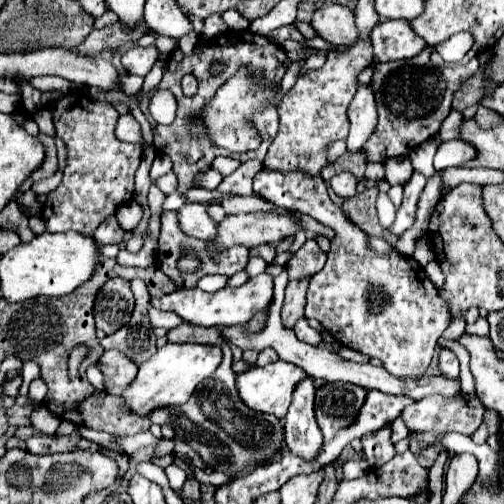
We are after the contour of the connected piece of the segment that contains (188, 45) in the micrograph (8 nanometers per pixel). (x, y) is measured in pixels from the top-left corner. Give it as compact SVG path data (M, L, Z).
M192 31L191 33L183 37L181 41L179 41L178 46L182 53L184 54L184 56L189 57L189 55L193 53L193 50L195 46L198 44L198 41L199 41L198 34L195 31Z

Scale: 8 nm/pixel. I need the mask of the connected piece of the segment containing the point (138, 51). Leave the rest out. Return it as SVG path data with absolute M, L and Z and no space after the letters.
M135 45L123 55L123 65L129 73L145 77L151 71L151 67L157 63L157 59L159 59L159 51L155 45L149 45L149 47Z

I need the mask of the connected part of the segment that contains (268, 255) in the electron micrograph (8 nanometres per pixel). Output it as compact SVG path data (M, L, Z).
M269 244L260 245L249 250L249 258L254 256L262 257L269 265L273 263L275 255L276 249Z

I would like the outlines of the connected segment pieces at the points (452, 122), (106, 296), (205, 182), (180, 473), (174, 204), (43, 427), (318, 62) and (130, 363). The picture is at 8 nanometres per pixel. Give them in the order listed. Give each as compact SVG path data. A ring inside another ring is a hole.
M452 110L449 115L442 122L441 128L439 130L442 141L448 141L458 138L459 127L463 117L455 110Z
M111 279L99 291L95 299L95 323L97 329L103 329L107 335L121 329L135 309L135 297L131 283L125 279Z
M207 169L205 173L201 173L199 177L197 177L197 181L193 183L193 187L191 189L209 189L209 191L213 191L217 185L221 183L221 175L217 173L217 171L213 171L213 169Z
M177 465L165 467L165 475L167 475L169 485L171 485L173 489L179 489L179 487L185 483L185 479L187 479L187 471L181 469L181 467L177 467Z
M171 193L167 195L165 203L163 203L163 211L169 211L169 209L179 209L179 205L185 205L185 193Z
M41 403L39 407L35 407L33 413L31 413L31 427L37 429L39 433L53 435L53 433L57 431L59 423L61 423L61 419L55 417L55 415L53 415L53 413L43 405L43 403Z
M312 54L301 68L299 76L304 75L307 71L312 71L321 68L326 62L326 55Z
M115 349L105 350L98 362L103 369L104 387L111 395L123 395L133 375L137 373L137 365L133 359ZM123 375L123 379L119 379Z

